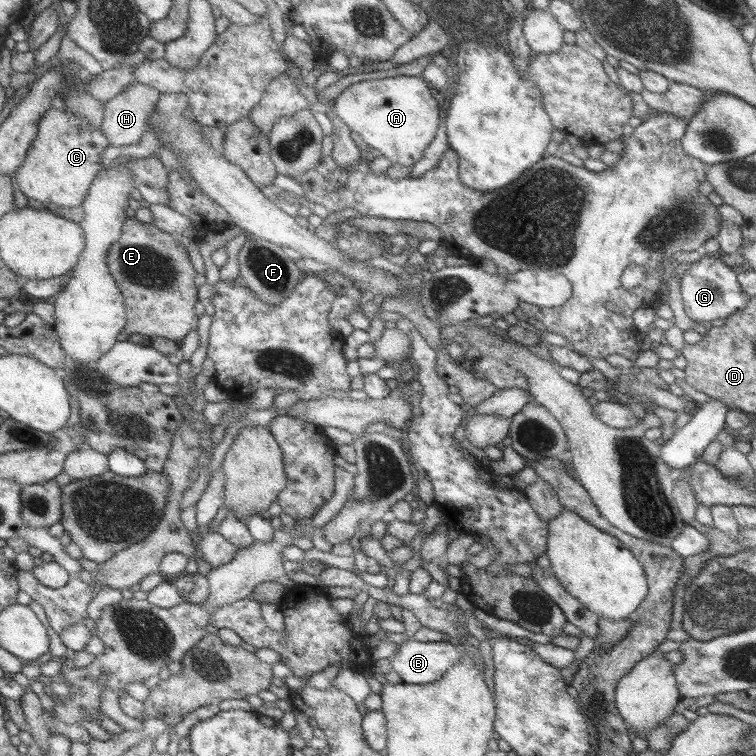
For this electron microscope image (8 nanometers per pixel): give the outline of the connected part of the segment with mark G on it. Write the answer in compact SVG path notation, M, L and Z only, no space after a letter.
M703 252L700 260L689 264L680 284L685 313L696 322L712 322L717 318L725 319L744 308L749 299L738 282L736 272L732 270L732 267L724 264L718 254L708 255Z

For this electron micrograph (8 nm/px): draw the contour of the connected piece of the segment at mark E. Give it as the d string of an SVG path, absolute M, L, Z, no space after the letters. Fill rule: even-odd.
M126 218L120 238L110 247L107 263L114 275L125 302L126 326L117 336L118 341L128 341L132 334L142 334L150 338L166 338L180 342L191 330L197 330L198 318L194 304L199 300L199 289L194 283L198 275L187 250L179 243L177 236L143 224L137 219Z

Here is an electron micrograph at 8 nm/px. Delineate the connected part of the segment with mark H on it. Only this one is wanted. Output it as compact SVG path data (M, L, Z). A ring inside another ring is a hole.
M133 82L132 86L128 86L118 96L105 102L100 131L106 136L108 146L120 147L138 144L142 136L148 131L148 118L156 110L160 96L161 94L156 88Z

